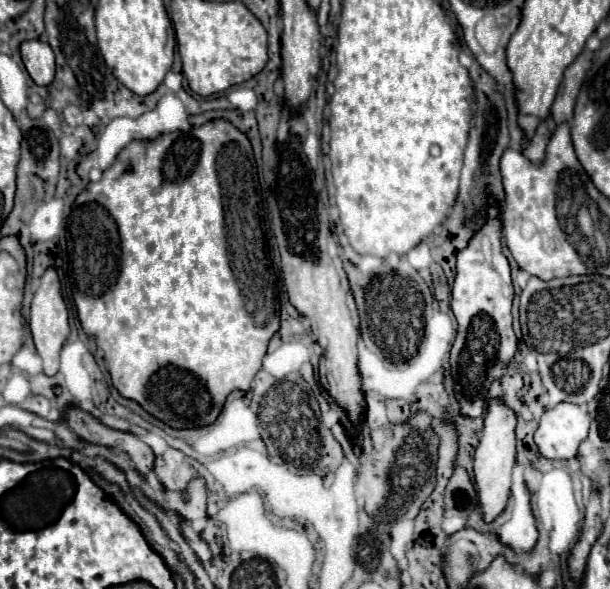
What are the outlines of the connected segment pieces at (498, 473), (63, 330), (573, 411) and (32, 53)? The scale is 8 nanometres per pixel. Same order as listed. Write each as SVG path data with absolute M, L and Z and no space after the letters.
M490 401L488 411L484 415L484 427L480 433L480 445L474 455L474 481L478 491L478 503L482 509L482 519L486 523L494 521L506 507L512 483L512 467L516 463L516 439L514 439L516 415L506 409L500 401Z
M48 269L42 279L40 279L40 287L34 293L32 299L32 307L30 307L30 331L32 331L32 339L36 345L38 355L44 361L44 375L56 375L58 373L58 365L60 365L60 349L64 345L64 341L70 335L70 327L68 327L68 309L64 305L64 299L60 295L60 281L56 275L56 269Z
M558 403L544 411L534 441L546 459L572 459L578 453L578 445L588 437L588 427L590 415L582 407Z
M38 39L20 45L22 63L36 85L48 85L54 79L54 51Z

